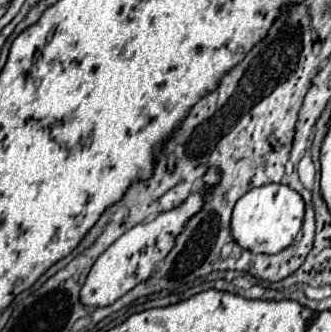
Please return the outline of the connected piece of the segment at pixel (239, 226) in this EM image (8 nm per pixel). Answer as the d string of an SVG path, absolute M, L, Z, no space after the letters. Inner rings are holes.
M266 184L246 192L234 206L232 212L232 236L234 240L254 254L278 254L288 248L302 228L304 218L304 200L290 186Z

